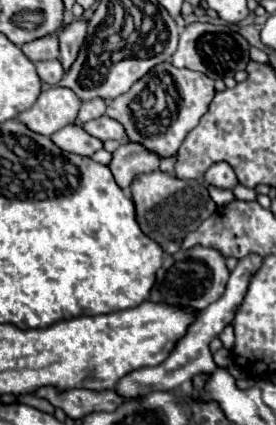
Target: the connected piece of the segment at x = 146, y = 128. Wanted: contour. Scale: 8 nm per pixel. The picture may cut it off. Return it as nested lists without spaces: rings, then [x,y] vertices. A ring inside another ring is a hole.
[[[163,62],[149,70],[145,78],[137,80],[129,92],[117,96],[107,106],[107,116],[125,126],[127,142],[141,142],[145,150],[153,150],[159,158],[169,158],[177,152],[187,132],[191,132],[207,112],[213,96],[213,80],[207,74],[187,68],[179,70]]]

